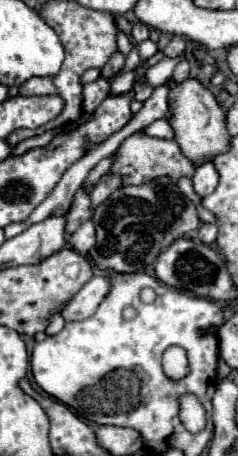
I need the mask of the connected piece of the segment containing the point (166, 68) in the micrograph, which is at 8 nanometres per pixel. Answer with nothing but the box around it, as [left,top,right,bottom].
[145,54,185,86]

